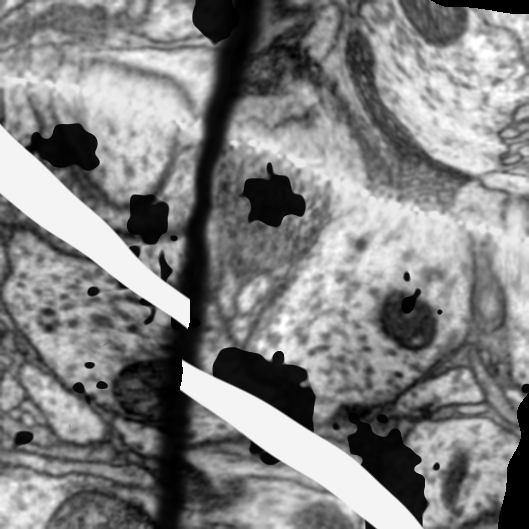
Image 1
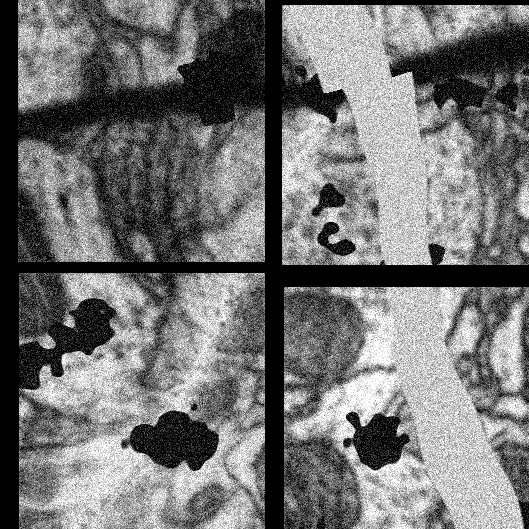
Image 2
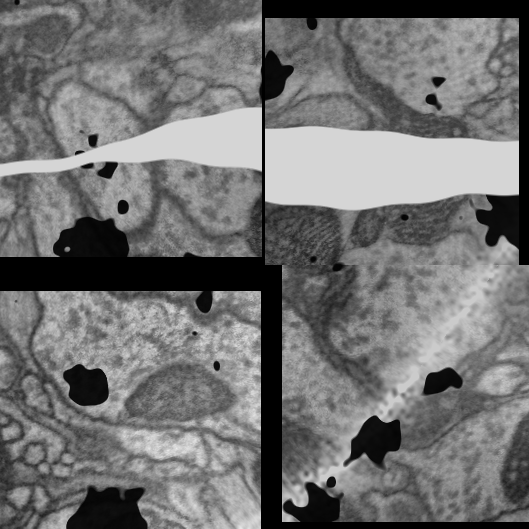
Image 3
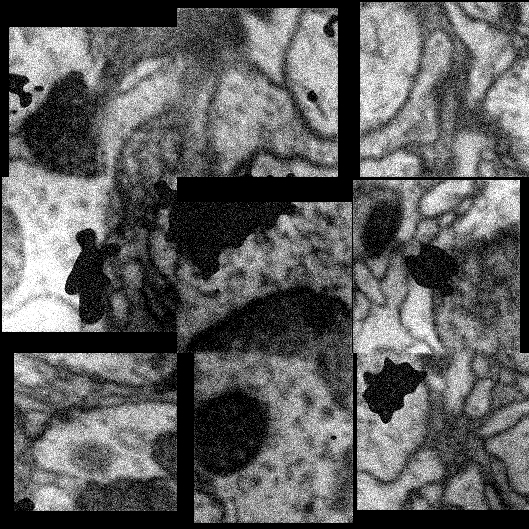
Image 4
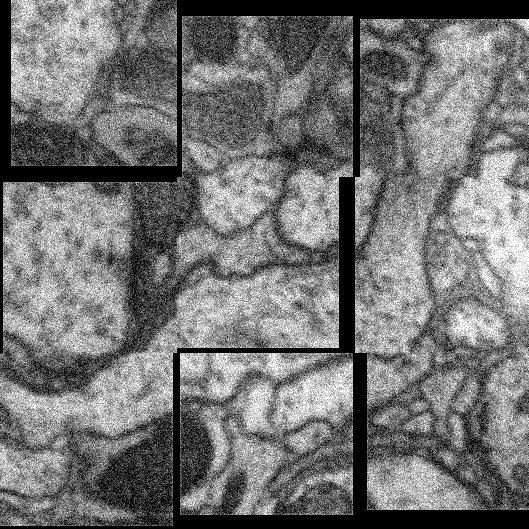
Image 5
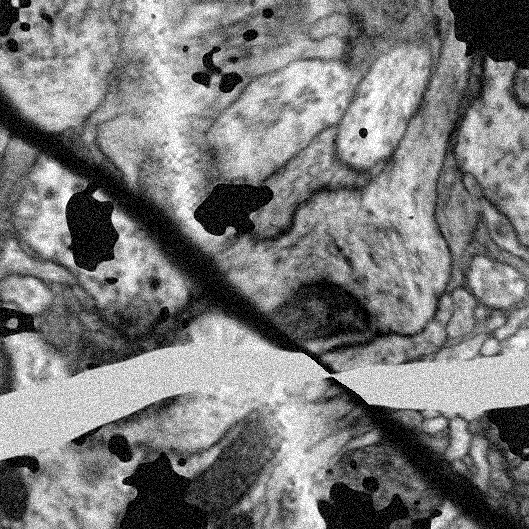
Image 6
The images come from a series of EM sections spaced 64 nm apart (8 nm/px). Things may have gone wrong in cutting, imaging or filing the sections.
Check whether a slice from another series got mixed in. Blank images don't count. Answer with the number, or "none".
none

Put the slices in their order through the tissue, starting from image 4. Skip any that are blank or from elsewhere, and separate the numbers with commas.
4, 2, 1, 3, 6, 5

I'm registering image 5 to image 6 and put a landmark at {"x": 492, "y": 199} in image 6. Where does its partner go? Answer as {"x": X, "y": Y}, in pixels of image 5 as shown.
{"x": 489, "y": 255}

